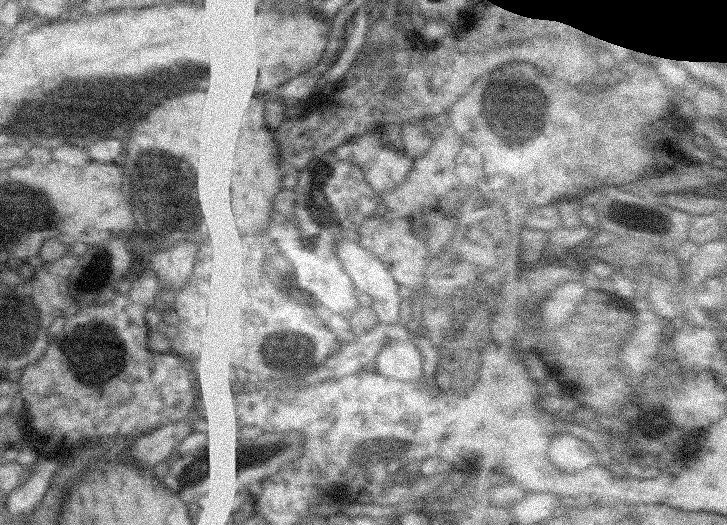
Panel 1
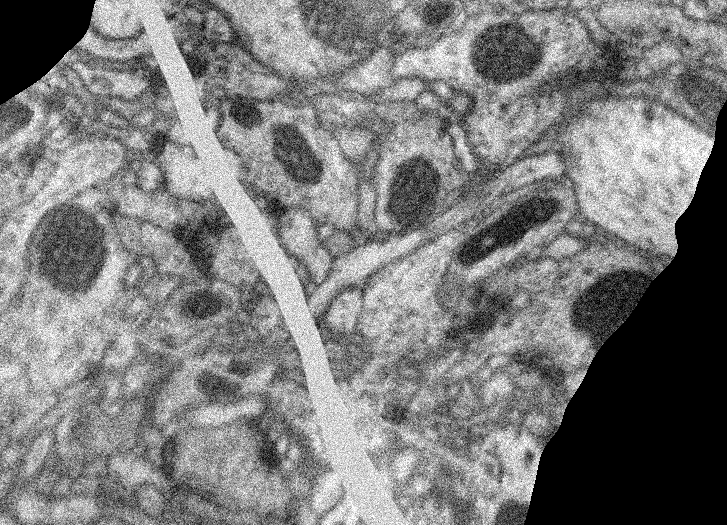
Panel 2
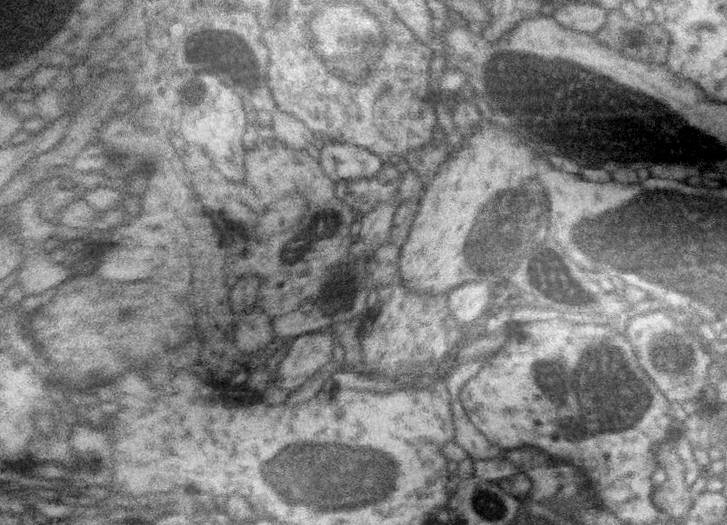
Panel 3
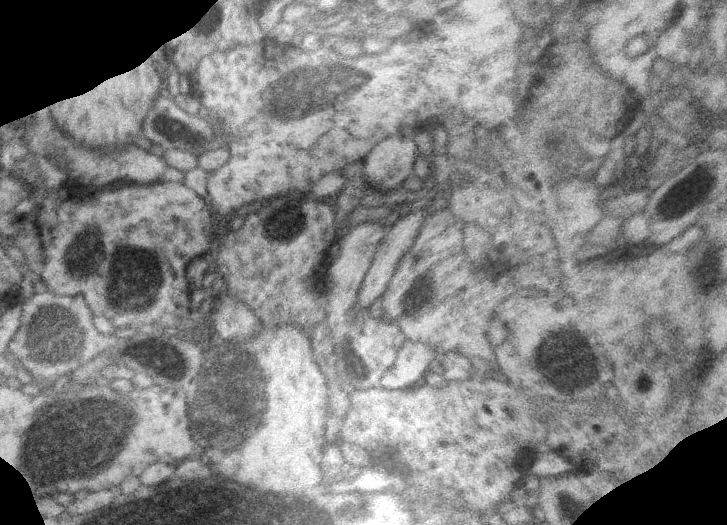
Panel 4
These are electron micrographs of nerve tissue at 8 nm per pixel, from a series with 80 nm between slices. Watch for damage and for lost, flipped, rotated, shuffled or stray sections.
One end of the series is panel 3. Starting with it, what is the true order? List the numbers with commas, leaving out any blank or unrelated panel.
3, 4, 1, 2

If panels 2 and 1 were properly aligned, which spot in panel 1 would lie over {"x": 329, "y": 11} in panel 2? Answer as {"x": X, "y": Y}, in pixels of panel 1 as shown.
{"x": 171, "y": 182}

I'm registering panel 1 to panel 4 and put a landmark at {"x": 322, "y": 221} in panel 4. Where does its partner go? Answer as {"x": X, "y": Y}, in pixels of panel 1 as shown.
{"x": 322, "y": 335}

